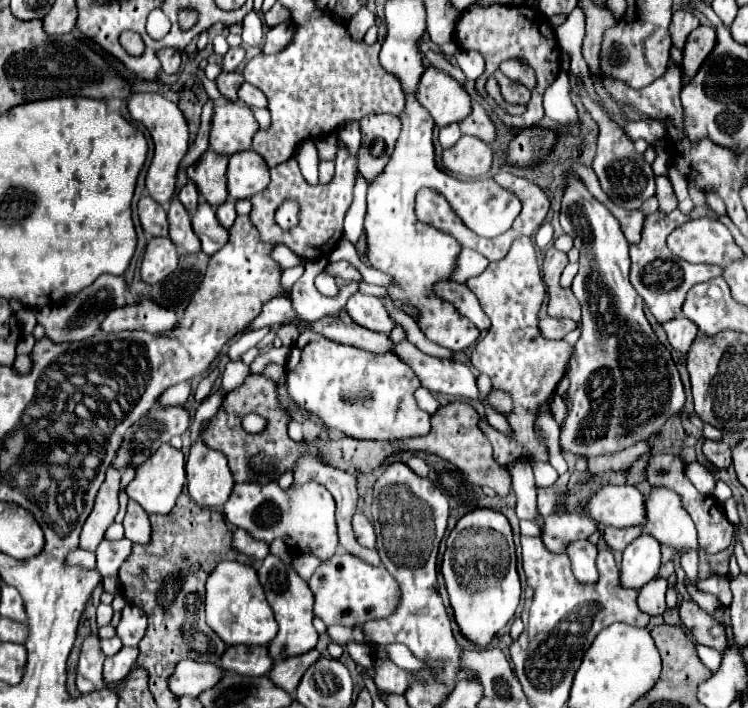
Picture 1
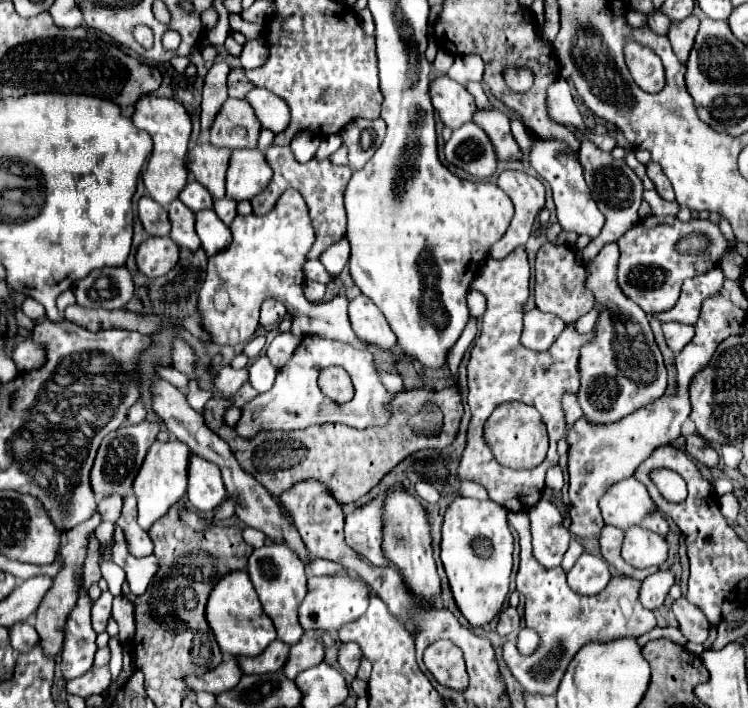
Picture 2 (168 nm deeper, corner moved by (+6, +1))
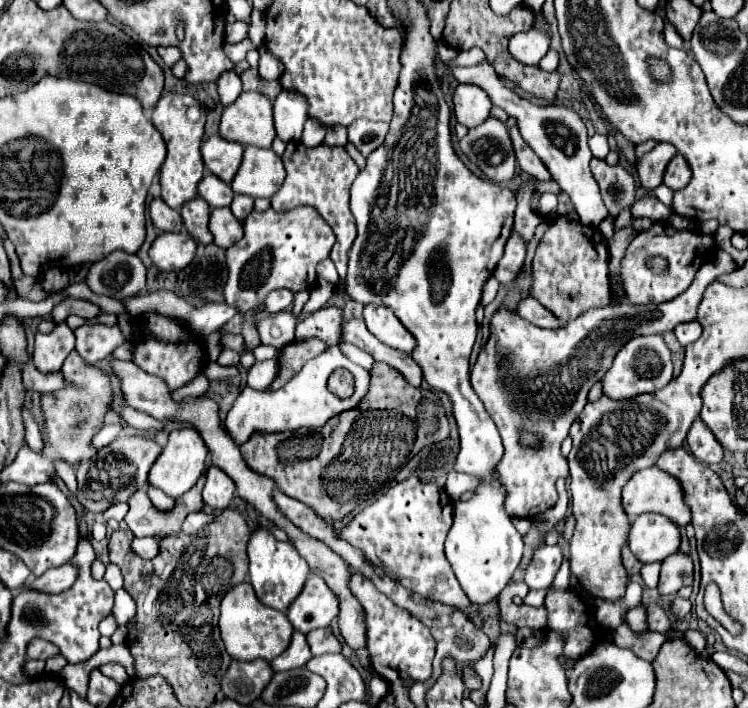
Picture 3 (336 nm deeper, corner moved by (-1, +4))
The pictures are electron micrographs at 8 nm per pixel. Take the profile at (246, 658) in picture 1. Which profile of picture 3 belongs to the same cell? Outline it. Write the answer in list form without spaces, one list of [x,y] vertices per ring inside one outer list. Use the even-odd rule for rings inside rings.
[[[294,632],[292,634],[292,642],[290,648],[286,648],[286,652],[282,652],[282,656],[276,656],[270,666],[274,672],[282,672],[282,670],[290,670],[290,668],[300,668],[304,666],[308,660],[312,658],[306,636],[302,632]]]

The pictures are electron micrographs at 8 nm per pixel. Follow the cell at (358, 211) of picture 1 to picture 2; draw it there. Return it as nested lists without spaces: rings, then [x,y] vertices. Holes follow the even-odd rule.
[[[345,237],[341,239],[341,243],[335,243],[335,247],[329,247],[321,255],[321,263],[325,265],[325,269],[331,275],[331,279],[339,277],[339,273],[343,271],[347,259],[349,259],[349,243],[347,243]]]

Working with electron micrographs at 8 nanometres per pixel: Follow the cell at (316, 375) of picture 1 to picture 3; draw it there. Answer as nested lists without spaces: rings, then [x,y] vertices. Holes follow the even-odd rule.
[[[328,346],[320,356],[306,362],[304,368],[288,384],[284,384],[278,390],[258,392],[258,390],[246,386],[240,392],[240,396],[236,398],[232,410],[228,412],[224,426],[236,444],[244,444],[254,432],[284,432],[284,430],[298,430],[298,428],[306,428],[306,426],[308,428],[310,426],[322,426],[332,416],[346,412],[350,408],[358,408],[358,404],[366,398],[368,388],[370,388],[370,372],[364,370],[362,366],[354,364],[348,356],[344,356],[338,346]],[[336,368],[346,368],[356,378],[354,394],[346,400],[342,400],[342,398],[338,398],[326,390],[326,378]]]

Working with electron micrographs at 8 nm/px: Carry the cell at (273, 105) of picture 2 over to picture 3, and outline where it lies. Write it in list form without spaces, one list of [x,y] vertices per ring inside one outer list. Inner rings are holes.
[[[282,90],[274,100],[274,126],[284,142],[300,140],[304,122],[308,120],[308,104],[302,94],[294,90]]]

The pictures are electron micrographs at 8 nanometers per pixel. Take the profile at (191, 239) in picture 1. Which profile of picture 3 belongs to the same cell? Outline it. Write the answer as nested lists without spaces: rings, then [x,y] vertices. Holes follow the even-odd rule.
[[[194,198],[182,206],[184,228],[198,244],[212,242],[212,234],[208,230],[208,218],[210,218],[210,206],[202,198]]]

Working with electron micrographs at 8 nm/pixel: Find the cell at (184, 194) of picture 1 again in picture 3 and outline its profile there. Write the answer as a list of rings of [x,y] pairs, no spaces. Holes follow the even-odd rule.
[[[206,172],[204,178],[198,184],[198,196],[204,198],[210,204],[210,208],[218,208],[218,206],[230,206],[232,198],[234,198],[234,192],[220,178]]]

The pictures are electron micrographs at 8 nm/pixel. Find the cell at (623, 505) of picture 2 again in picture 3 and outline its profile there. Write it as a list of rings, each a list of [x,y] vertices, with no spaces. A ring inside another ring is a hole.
[[[658,468],[638,470],[628,480],[628,484],[622,488],[622,506],[628,516],[640,516],[646,512],[654,512],[654,514],[662,514],[662,516],[674,520],[674,524],[678,524],[680,528],[690,522],[690,510],[682,500],[682,488],[680,488],[678,480]]]

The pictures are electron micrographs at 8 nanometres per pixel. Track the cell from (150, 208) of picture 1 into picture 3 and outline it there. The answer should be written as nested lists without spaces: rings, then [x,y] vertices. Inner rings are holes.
[[[162,198],[150,202],[150,218],[158,232],[182,232],[182,218],[178,210],[170,208]]]

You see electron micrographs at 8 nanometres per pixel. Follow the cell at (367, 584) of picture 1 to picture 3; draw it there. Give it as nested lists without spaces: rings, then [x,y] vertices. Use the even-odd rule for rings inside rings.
[[[310,574],[304,584],[304,590],[288,608],[288,620],[296,630],[308,634],[310,630],[330,626],[338,612],[338,596],[330,592],[328,584],[320,576]]]

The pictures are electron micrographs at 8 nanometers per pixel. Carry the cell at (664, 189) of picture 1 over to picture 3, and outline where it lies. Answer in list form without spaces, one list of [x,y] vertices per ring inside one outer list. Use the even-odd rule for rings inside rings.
[[[678,154],[670,160],[664,172],[664,184],[672,190],[682,190],[690,182],[690,168],[688,162]]]

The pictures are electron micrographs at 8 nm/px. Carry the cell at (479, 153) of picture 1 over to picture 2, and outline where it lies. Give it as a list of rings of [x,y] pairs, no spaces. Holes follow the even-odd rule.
[[[465,123],[455,129],[445,143],[445,159],[467,169],[477,179],[487,179],[497,171],[497,155],[491,139],[477,123]]]

